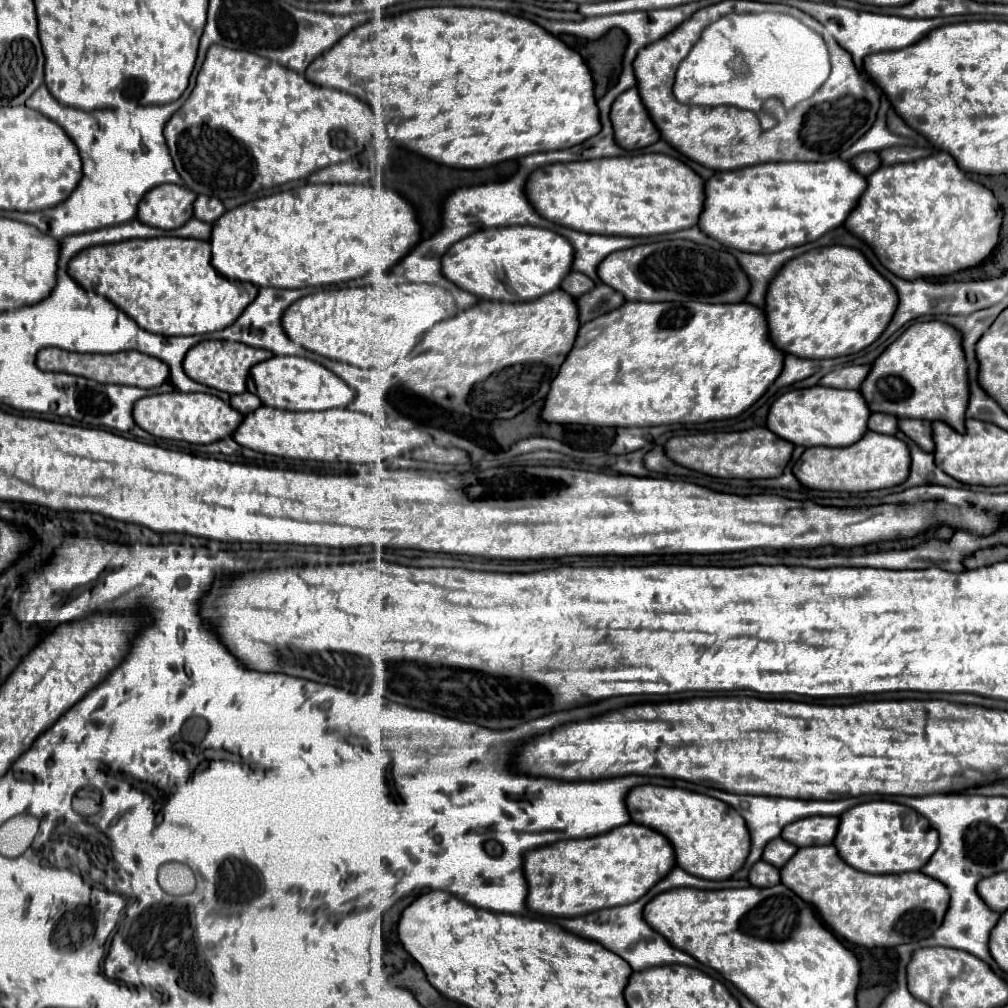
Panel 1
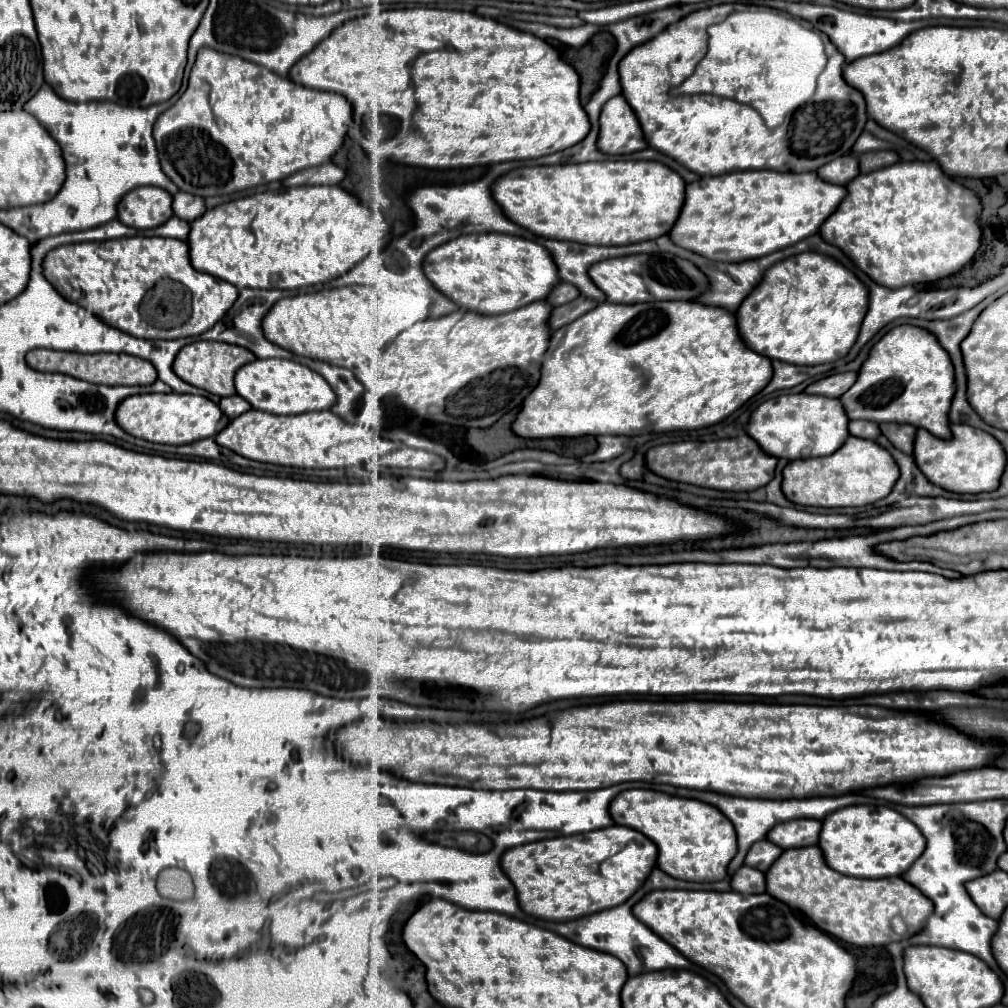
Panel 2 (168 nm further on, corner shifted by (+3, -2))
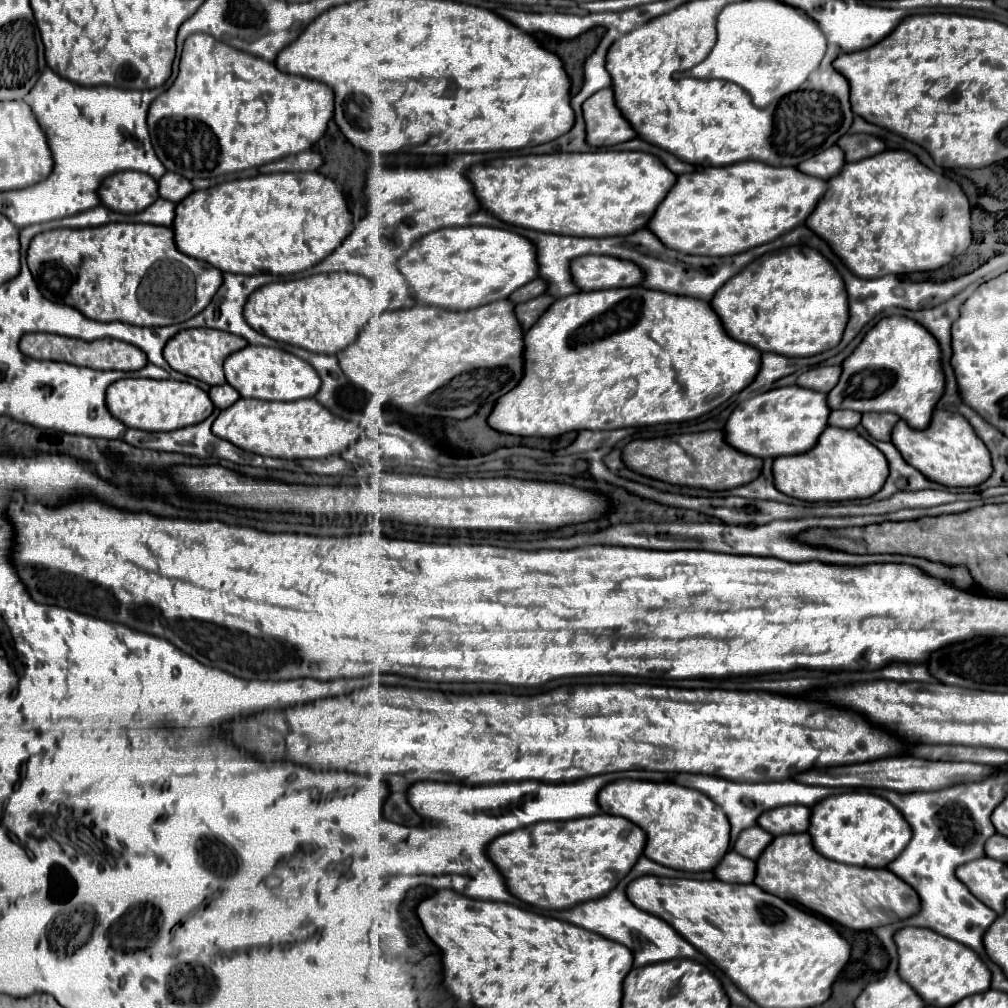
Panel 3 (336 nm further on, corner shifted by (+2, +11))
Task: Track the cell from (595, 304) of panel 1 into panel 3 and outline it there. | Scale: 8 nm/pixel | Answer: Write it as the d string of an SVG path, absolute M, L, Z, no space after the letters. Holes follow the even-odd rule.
M540 295L540 297L532 299L532 301L526 301L522 305L516 305L516 319L518 319L522 331L528 331L536 323L536 319L542 315L542 311L548 309L550 301L554 301L554 297Z

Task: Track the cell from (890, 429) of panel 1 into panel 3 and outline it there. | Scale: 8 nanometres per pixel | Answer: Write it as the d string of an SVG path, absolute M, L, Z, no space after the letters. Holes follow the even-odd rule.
M832 411L828 417L830 427L842 427L842 429L854 429L860 423L860 413L854 411Z

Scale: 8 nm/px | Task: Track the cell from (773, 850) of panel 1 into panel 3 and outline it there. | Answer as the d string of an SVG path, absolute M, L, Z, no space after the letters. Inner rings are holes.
M754 825L750 829L744 829L738 835L738 839L734 843L734 851L748 857L748 859L752 859L752 861L756 861L760 857L762 849L766 849L766 845L770 841L772 841L772 835L768 831L764 831L762 827Z

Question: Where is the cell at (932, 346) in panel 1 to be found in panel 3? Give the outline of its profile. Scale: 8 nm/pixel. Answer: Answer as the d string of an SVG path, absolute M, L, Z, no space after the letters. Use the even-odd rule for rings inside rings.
M900 315L880 319L842 363L842 375L828 393L830 409L888 411L896 413L914 429L926 429L932 411L944 393L938 341L916 321Z

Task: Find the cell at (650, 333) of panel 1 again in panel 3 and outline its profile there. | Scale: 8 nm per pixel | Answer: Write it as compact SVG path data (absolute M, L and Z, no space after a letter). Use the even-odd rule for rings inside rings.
M624 287L624 289L602 289L602 291L580 291L568 297L558 297L542 315L540 319L528 329L524 335L524 377L522 381L504 397L500 397L488 417L488 425L498 433L518 435L518 437L558 437L570 431L582 431L582 429L622 429L622 427L650 427L650 425L662 425L662 423L682 423L692 421L724 401L728 401L732 395L740 393L744 387L748 387L758 369L762 353L746 343L734 341L726 335L722 329L720 319L712 311L712 307L706 301L692 299L692 297L680 297L670 295L662 291L652 291L644 287Z

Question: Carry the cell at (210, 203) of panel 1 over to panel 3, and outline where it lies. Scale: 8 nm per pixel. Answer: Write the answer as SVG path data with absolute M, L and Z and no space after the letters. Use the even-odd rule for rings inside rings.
M164 173L164 177L158 179L158 193L162 199L168 199L172 203L180 203L184 197L192 193L190 181L186 177L178 177L178 173Z

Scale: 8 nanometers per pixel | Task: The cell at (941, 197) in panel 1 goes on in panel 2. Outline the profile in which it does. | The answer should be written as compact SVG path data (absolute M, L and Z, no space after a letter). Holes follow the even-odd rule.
M935 160L897 162L853 178L847 184L845 200L819 232L829 244L839 246L875 282L889 288L901 288L917 282L935 282L963 268L981 246L981 212L983 206L979 196L949 178Z

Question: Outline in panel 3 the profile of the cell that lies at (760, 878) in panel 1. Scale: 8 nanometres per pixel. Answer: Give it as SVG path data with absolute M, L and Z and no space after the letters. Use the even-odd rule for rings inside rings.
M728 851L726 857L718 863L718 869L714 869L716 879L730 883L750 883L754 879L754 873L756 863L734 851Z

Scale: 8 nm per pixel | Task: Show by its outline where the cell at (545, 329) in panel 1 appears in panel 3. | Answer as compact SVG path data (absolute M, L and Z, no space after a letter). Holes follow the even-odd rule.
M498 301L494 305L482 305L482 309L470 309L466 313L450 313L438 307L412 305L408 309L388 311L370 319L360 337L338 353L338 363L346 379L364 389L372 397L380 397L384 403L412 413L428 417L466 419L474 415L482 405L494 403L522 379L522 337L514 317L514 303Z

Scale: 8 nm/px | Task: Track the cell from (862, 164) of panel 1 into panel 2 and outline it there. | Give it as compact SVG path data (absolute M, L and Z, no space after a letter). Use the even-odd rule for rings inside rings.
M841 156L841 158L835 158L833 162L821 166L821 170L817 170L817 174L827 180L827 182L833 182L833 184L849 184L857 174L857 158L853 156Z

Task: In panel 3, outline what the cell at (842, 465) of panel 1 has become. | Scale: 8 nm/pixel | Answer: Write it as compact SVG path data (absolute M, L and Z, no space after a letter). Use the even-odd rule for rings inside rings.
M826 427L810 451L774 459L774 485L780 493L802 501L866 499L882 489L888 477L886 457L864 437L850 429Z

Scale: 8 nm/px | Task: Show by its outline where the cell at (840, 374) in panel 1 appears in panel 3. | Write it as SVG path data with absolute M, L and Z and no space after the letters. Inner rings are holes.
M814 367L814 369L808 369L806 373L802 373L796 379L796 385L798 387L808 387L812 391L828 393L838 383L840 371L842 371L840 367Z

